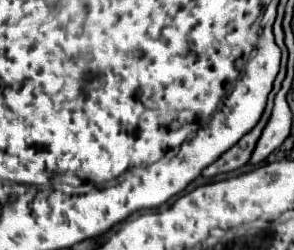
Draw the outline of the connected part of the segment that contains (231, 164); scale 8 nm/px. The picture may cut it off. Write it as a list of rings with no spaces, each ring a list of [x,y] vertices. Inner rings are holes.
[[[264,119],[250,133],[246,133],[232,149],[228,149],[220,159],[216,159],[216,163],[206,167],[202,171],[202,177],[210,179],[210,177],[216,177],[216,175],[222,175],[222,173],[236,171],[242,165],[246,165],[250,155],[252,155],[252,151],[254,151],[254,147],[256,147],[256,141],[258,141],[258,137],[262,133],[262,127],[264,127]]]

